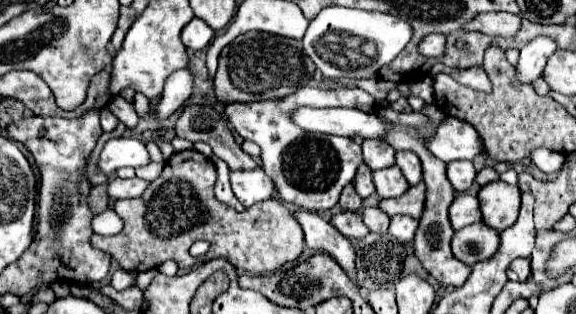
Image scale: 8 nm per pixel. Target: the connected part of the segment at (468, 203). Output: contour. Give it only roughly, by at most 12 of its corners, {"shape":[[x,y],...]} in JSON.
{"shape":[[456,194],[450,206],[454,230],[482,220],[478,198]]}

